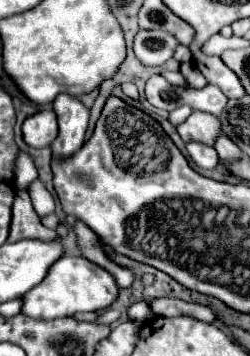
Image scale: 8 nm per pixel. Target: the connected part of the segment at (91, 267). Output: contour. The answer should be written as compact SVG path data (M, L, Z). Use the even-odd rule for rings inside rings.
M65 255L55 263L55 267L51 267L47 279L43 279L39 287L33 287L23 297L23 313L33 319L57 319L85 311L103 311L117 299L117 295L119 295L119 285L111 273L87 261L85 257Z

